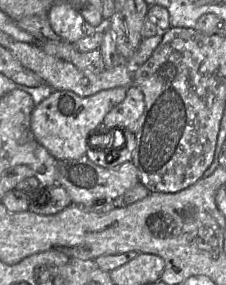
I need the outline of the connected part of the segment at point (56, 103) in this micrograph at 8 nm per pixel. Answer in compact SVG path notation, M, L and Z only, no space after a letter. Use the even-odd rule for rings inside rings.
M126 87L102 90L88 97L81 97L72 91L53 91L35 106L31 114L31 131L57 160L79 159L86 154L89 137L102 128L105 116L125 99L126 94Z

